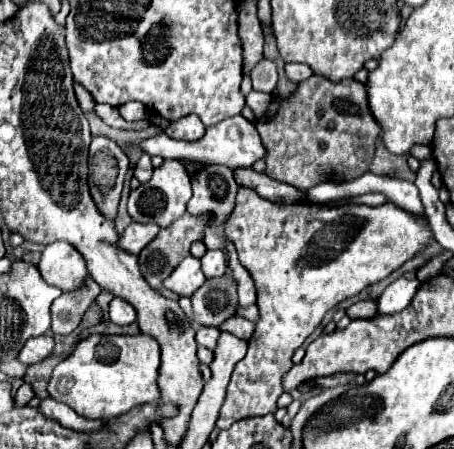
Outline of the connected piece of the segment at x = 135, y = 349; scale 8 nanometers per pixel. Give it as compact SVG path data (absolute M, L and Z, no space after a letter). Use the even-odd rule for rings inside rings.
M89 335L53 369L47 389L55 401L67 403L83 417L113 419L143 403L159 401L159 363L159 345L149 335Z

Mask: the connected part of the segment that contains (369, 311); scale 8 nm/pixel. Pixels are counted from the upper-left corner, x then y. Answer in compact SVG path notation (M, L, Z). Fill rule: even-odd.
M369 299L369 301L359 301L355 305L351 305L347 309L347 317L349 319L359 319L359 317L373 317L377 313L377 301Z

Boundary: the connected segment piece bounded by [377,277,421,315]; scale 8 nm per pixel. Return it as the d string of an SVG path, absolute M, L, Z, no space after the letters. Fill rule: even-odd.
M397 279L393 281L377 299L379 301L379 313L399 313L401 309L405 309L409 305L409 301L413 299L413 295L417 293L417 287L421 283L417 279Z

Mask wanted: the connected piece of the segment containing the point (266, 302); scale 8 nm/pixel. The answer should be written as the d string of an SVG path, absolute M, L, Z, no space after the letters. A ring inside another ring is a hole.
M239 187L237 207L233 211L233 217L229 217L229 221L225 223L225 233L229 233L229 239L237 249L239 263L249 271L251 279L255 281L259 321L255 323L255 331L249 339L247 355L235 365L235 371L227 385L227 395L215 421L215 427L219 431L229 429L235 421L245 417L275 413L277 399L285 391L283 375L293 367L291 357L319 327L323 315L337 303L361 293L365 287L391 275L429 241L433 241L433 233L425 217L403 211L393 203L385 203L379 207L327 207L307 201L299 201L293 205L275 205L263 199L257 191L245 187Z

